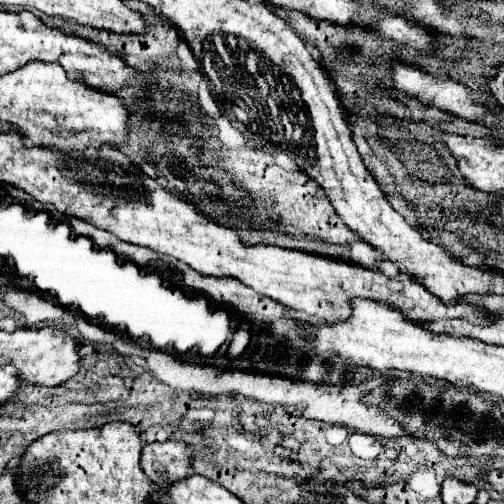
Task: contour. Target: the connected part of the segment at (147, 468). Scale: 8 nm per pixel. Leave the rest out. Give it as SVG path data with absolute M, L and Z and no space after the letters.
M180 441L148 443L142 449L140 465L150 481L160 487L168 487L172 481L180 481L190 475L190 451L186 443Z

